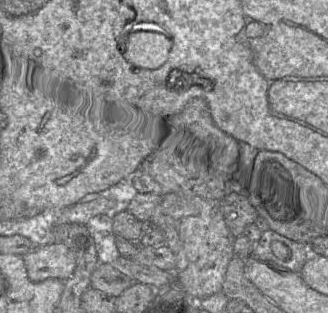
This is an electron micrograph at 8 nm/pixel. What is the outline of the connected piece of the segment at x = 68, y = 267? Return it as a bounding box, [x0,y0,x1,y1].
[23,243,76,282]

